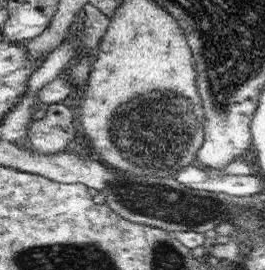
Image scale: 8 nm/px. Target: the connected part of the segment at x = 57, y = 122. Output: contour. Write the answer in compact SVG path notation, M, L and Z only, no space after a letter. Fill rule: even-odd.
M62 103L50 105L46 116L36 120L30 127L27 137L32 151L45 156L53 156L69 150L79 136L79 126L75 125L72 107Z

